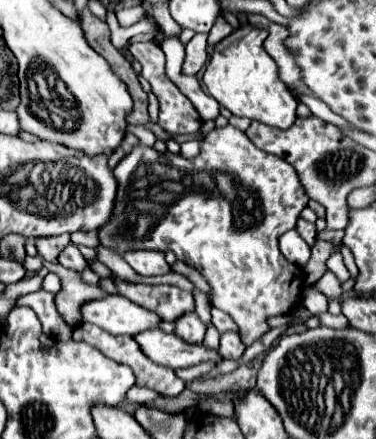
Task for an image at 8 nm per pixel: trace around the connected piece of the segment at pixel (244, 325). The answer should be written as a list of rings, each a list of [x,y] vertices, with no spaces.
[[[226,125],[222,129],[212,129],[204,143],[202,143],[202,149],[196,157],[182,157],[182,155],[174,155],[170,151],[166,153],[158,153],[156,149],[152,147],[144,147],[144,145],[138,145],[134,147],[126,157],[122,157],[122,161],[116,165],[114,169],[114,177],[116,177],[116,183],[118,183],[118,191],[116,191],[116,205],[114,205],[114,211],[112,211],[112,217],[108,219],[108,225],[100,227],[98,229],[98,239],[100,239],[100,245],[110,249],[110,251],[116,251],[118,255],[124,255],[126,251],[132,251],[132,249],[152,249],[152,251],[160,251],[160,253],[166,253],[166,251],[172,251],[176,255],[178,261],[184,261],[188,263],[190,267],[194,267],[196,271],[200,271],[200,275],[210,283],[212,287],[212,297],[210,297],[210,303],[222,311],[226,311],[234,323],[240,327],[240,335],[242,335],[242,341],[244,345],[250,345],[252,341],[256,341],[258,337],[262,337],[270,327],[266,325],[266,319],[268,317],[274,317],[274,315],[286,315],[290,311],[294,311],[298,305],[300,305],[300,299],[302,299],[302,289],[304,289],[304,271],[298,267],[298,265],[292,265],[290,261],[284,259],[284,255],[280,253],[278,249],[278,237],[282,233],[286,233],[288,229],[294,229],[302,209],[306,207],[308,203],[308,195],[304,193],[304,187],[300,185],[298,177],[296,177],[296,171],[292,169],[292,165],[288,165],[284,159],[280,157],[274,157],[274,155],[268,155],[260,149],[256,149],[246,133],[234,129],[232,125]]]

